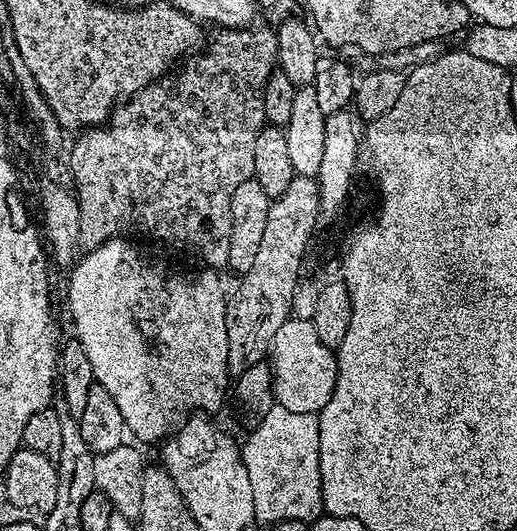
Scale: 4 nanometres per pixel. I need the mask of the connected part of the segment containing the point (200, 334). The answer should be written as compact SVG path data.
M120 237L90 248L70 268L67 307L75 322L74 338L85 349L89 365L93 365L95 382L109 389L109 397L121 409L124 428L130 434L132 431L140 444L158 444L184 422L188 413L211 413L207 411L217 410L223 398L226 395L228 398L229 337L225 325L228 296L225 291L223 295L218 270L166 271L150 263L131 243L134 242L130 238Z

